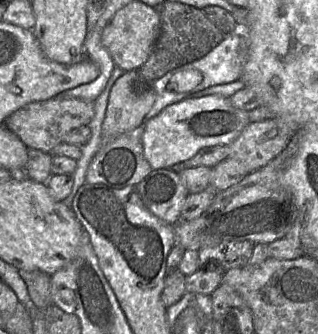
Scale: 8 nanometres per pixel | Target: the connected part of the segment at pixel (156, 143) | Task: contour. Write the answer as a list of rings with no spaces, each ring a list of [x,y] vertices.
[[[218,95],[186,98],[143,123],[143,154],[152,170],[169,169],[205,147],[230,145],[249,123],[248,112],[234,107],[229,98]]]

